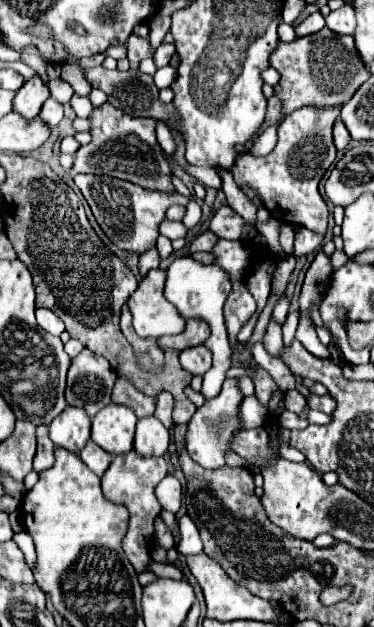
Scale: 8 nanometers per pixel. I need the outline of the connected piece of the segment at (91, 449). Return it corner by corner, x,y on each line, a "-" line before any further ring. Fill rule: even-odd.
92,440
80,450
80,458
82,462
92,468
92,472
96,476
102,476
106,472
106,468
110,466
110,460
112,460
112,454
104,454
104,450
100,450
100,446
96,446

